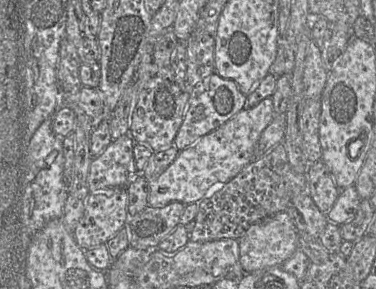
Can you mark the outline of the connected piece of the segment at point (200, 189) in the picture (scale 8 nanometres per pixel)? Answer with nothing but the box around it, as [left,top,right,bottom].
[148,98,274,207]

